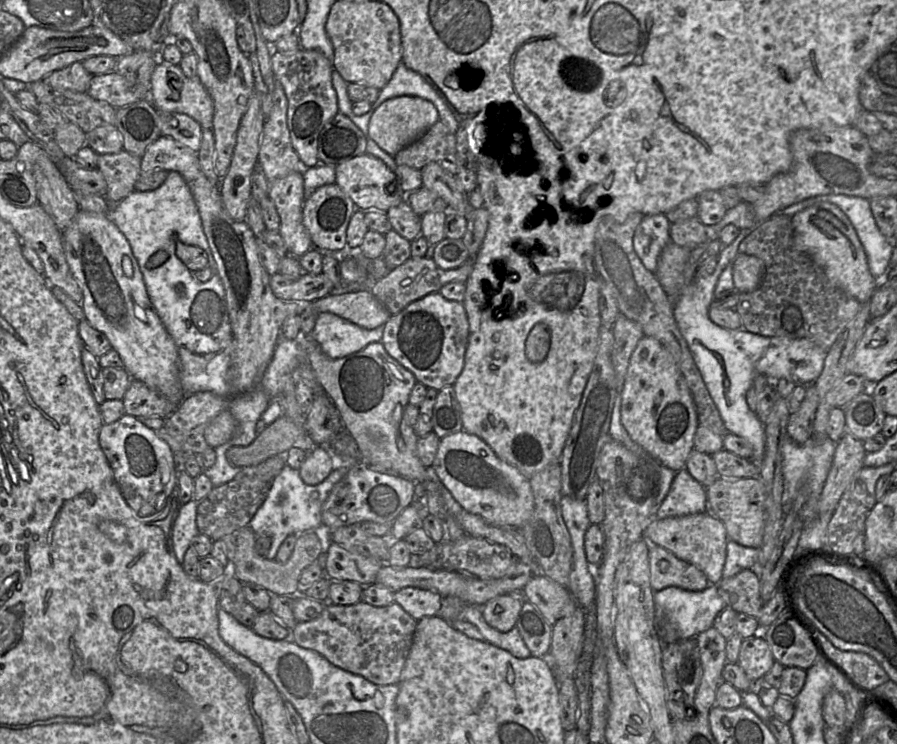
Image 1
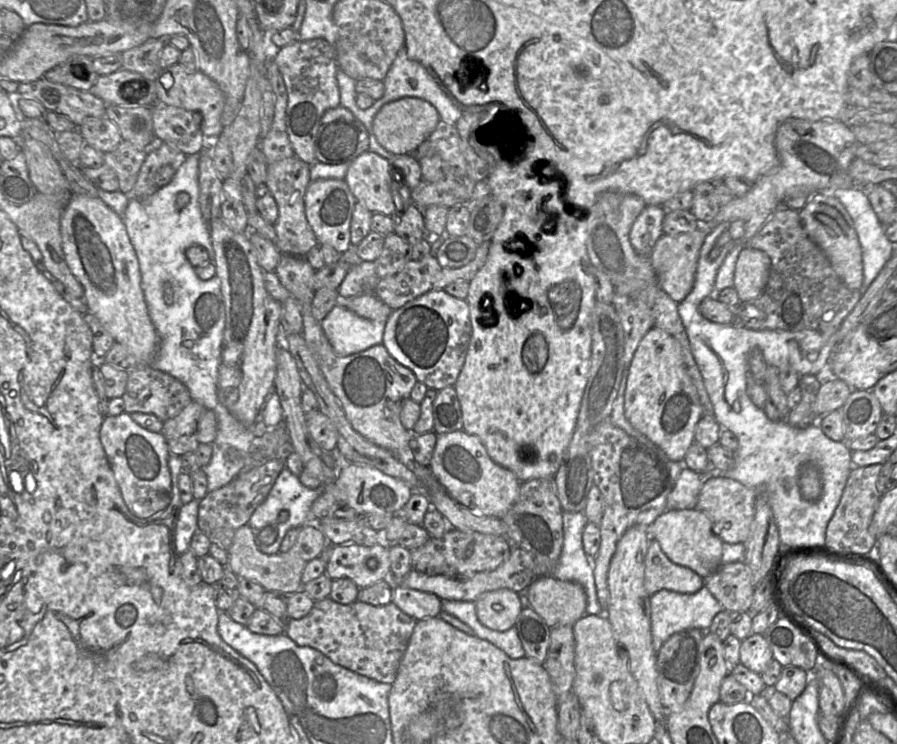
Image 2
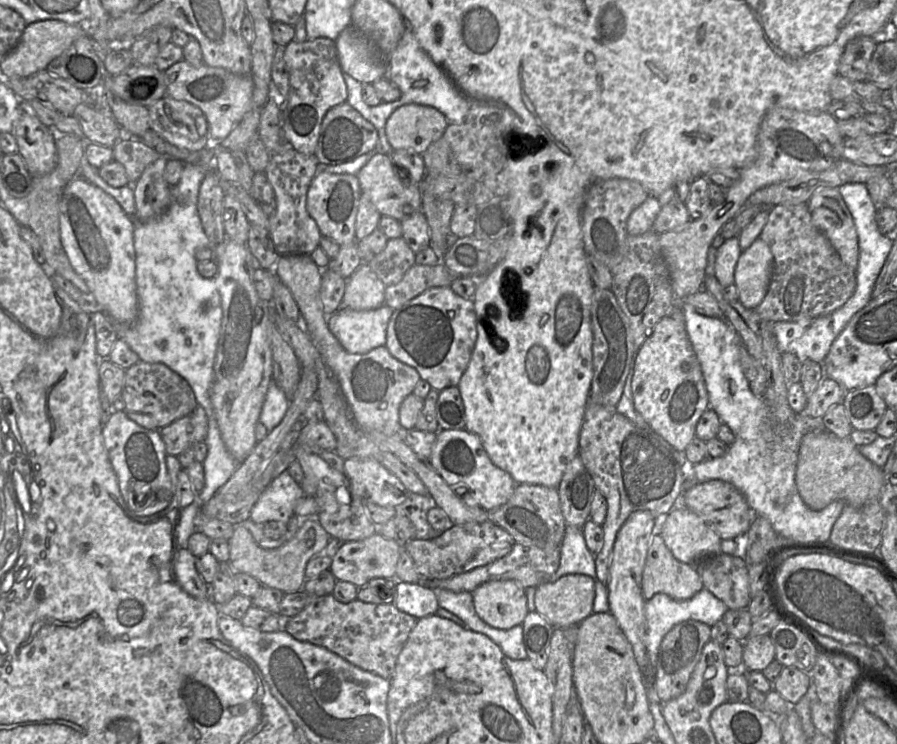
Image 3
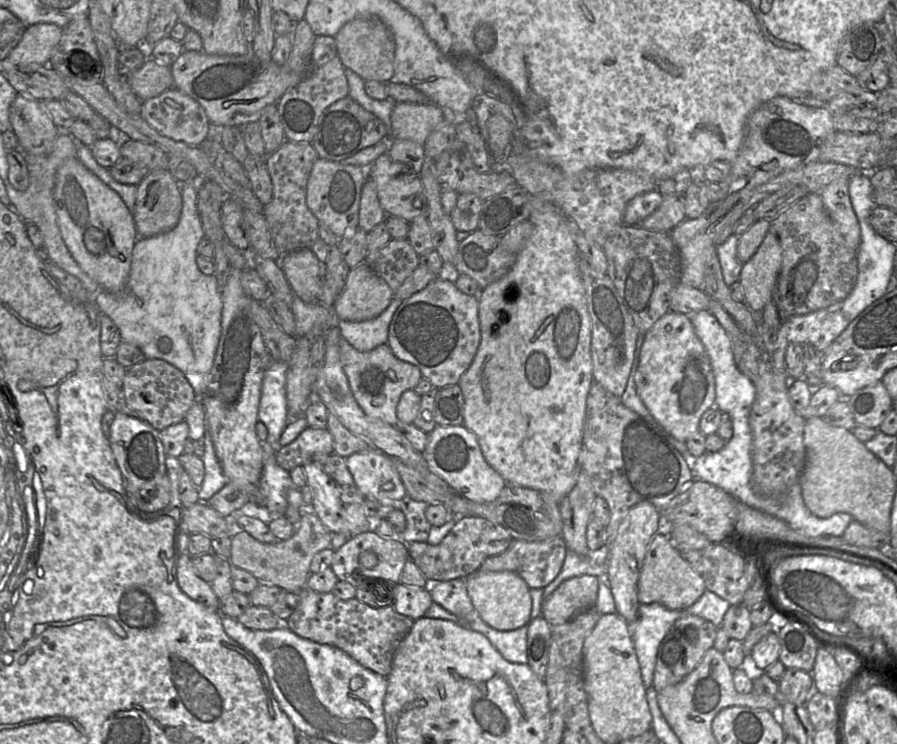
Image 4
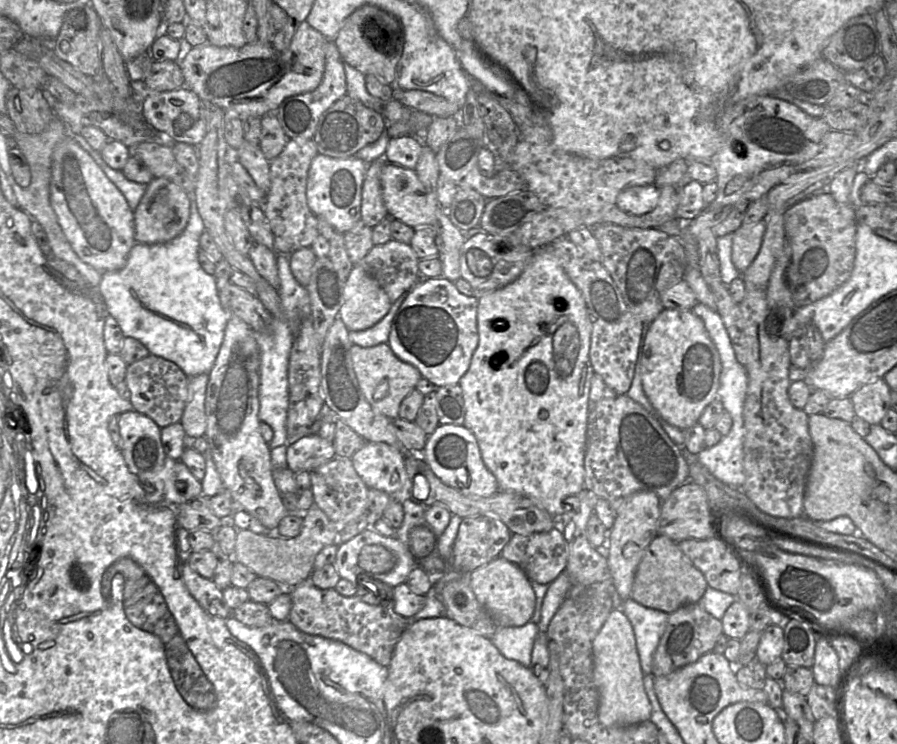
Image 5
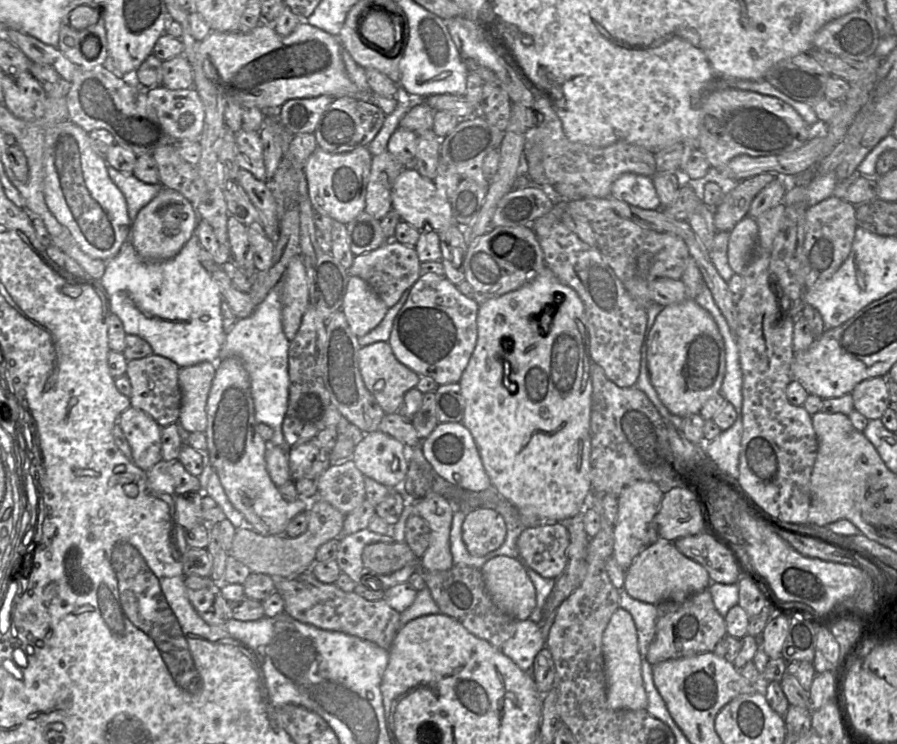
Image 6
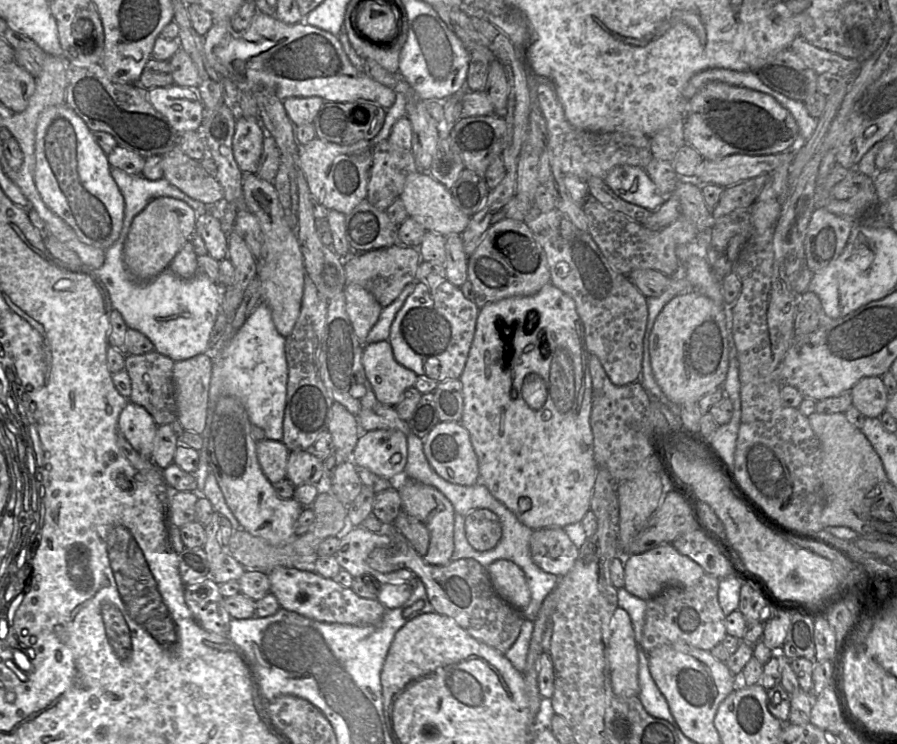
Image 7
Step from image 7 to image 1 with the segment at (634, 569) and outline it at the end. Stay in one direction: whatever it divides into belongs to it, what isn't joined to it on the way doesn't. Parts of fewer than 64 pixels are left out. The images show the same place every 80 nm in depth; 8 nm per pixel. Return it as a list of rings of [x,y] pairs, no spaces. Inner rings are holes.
[[[649,544],[649,581],[654,592],[671,586],[696,592],[711,585],[697,567],[654,544]]]

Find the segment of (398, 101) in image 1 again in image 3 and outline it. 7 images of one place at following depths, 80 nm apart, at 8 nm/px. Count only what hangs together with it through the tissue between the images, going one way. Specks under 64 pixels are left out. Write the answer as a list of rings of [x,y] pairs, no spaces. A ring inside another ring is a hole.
[[[405,104],[397,108],[385,124],[387,140],[393,150],[405,149],[423,154],[429,145],[443,136],[449,122],[436,108],[421,104]]]

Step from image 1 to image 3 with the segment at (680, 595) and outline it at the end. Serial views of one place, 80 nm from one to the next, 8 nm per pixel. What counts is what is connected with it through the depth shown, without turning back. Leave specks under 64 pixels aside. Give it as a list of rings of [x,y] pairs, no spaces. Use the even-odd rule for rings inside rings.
[[[705,587],[692,598],[687,600],[674,600],[666,594],[658,593],[655,594],[650,600],[646,601],[644,607],[646,622],[644,644],[649,659],[649,670],[646,673],[648,682],[651,683],[655,675],[661,641],[676,624],[687,620],[695,620],[712,627],[716,622],[722,619],[727,610],[728,607]]]

